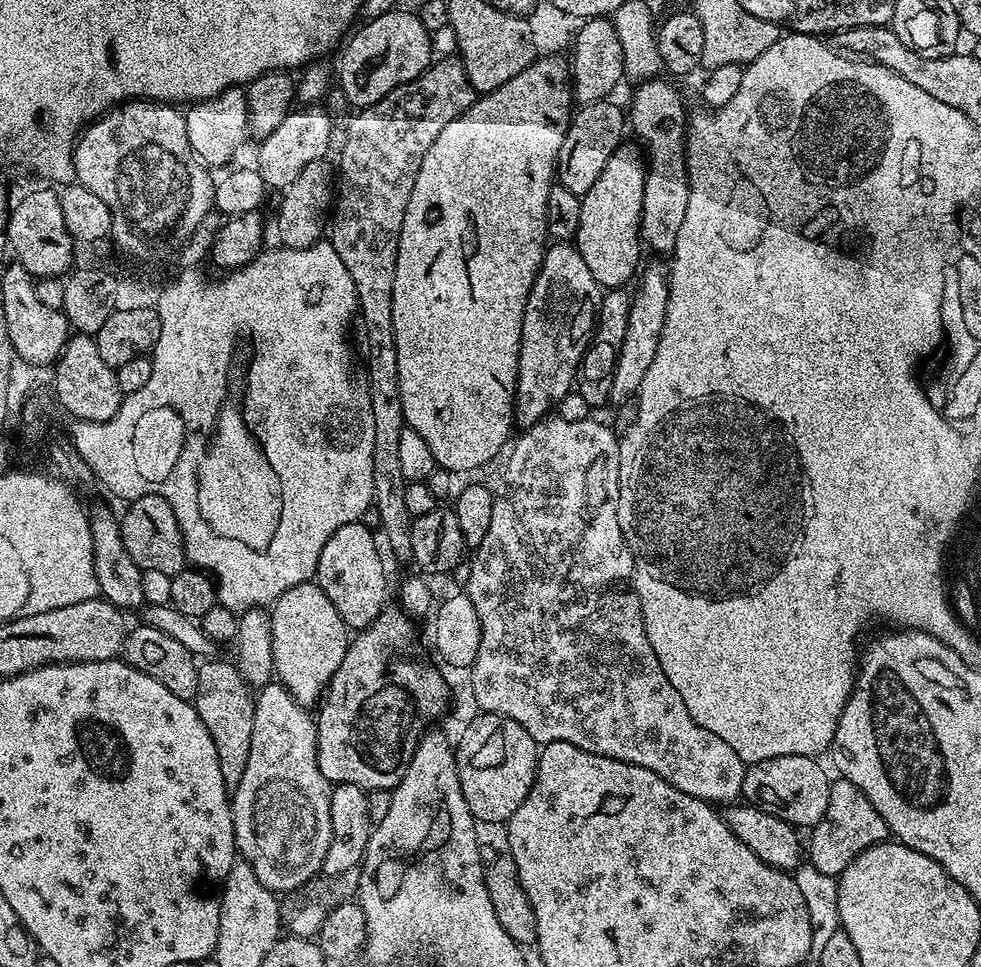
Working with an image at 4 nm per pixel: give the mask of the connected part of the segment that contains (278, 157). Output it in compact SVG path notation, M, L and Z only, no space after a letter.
M300 106L288 113L280 126L268 137L261 139L260 153L254 161L267 187L285 190L290 187L310 162L325 159L332 144L332 120L320 106Z

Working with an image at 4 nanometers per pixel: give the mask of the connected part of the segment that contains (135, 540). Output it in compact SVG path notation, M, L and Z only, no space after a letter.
M146 494L131 501L125 508L128 509L124 516L122 512L119 517L120 533L122 546L126 546L130 558L134 558L134 562L144 571L158 570L170 577L181 572L186 567L186 557L182 530L178 526L174 506L170 506L170 502L158 494Z

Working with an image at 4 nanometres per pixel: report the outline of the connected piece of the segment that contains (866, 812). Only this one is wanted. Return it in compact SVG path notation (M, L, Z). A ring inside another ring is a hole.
M843 778L831 781L830 802L826 806L826 814L811 829L812 841L807 841L806 856L812 859L812 864L824 876L838 878L870 846L885 843L890 833L882 814L874 808L874 802L866 798L866 794L854 782Z

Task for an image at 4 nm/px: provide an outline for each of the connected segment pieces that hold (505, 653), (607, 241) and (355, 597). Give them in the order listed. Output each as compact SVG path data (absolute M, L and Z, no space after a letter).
M549 414L519 434L520 437L515 437L516 445L515 440L511 445L512 453L511 448L507 453L509 456L508 465L504 468L504 493L495 497L490 528L481 544L474 548L476 557L473 558L472 569L468 572L468 600L480 619L480 645L476 648L476 661L472 664L472 696L476 699L477 709L518 722L518 726L522 726L522 730L526 730L526 734L530 734L537 745L570 742L587 752L654 770L654 774L699 800L709 801L716 806L735 801L744 790L744 760L738 758L738 754L734 754L734 750L730 750L730 746L726 746L726 742L722 742L718 734L710 734L710 730L698 726L698 722L690 718L690 710L686 710L682 694L678 694L678 690L670 686L670 678L666 678L658 662L658 654L654 654L654 646L650 646L650 638L646 638L642 606L629 584L634 576L632 549L629 548L618 522L620 442L617 433L612 433L595 418L582 422L566 422L559 414Z
M620 143L618 150L614 150L610 156L610 162L606 162L606 170L598 174L598 182L594 182L594 186L590 186L590 190L586 190L586 194L580 197L581 217L574 243L586 261L590 274L594 274L604 290L624 288L627 280L632 275L633 279L641 267L640 219L648 168L641 145L628 143Z
M357 522L334 530L330 542L322 546L322 558L318 558L314 577L314 583L323 590L326 598L330 598L330 602L334 602L334 610L338 610L342 622L352 630L370 627L374 618L378 618L378 614L386 610L387 604L384 603L388 600L388 576L384 573L384 560L380 557L380 548L376 545L377 533L372 533L366 525L367 523Z

